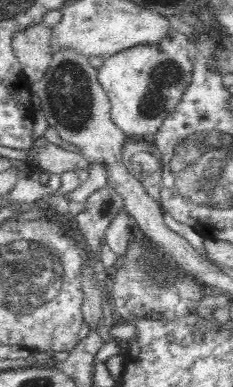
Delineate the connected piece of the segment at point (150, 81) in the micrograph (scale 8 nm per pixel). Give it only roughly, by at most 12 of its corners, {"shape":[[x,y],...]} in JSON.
{"shape":[[174,31],[105,57],[111,120],[152,138],[192,81]]}

